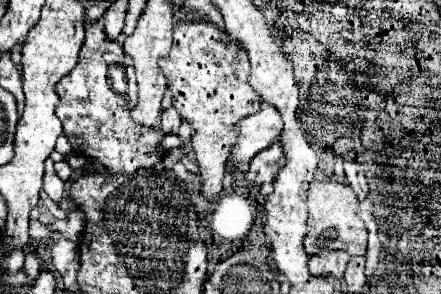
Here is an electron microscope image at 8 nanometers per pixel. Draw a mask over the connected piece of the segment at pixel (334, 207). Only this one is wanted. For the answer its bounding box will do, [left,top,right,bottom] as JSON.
[303,177,367,255]

